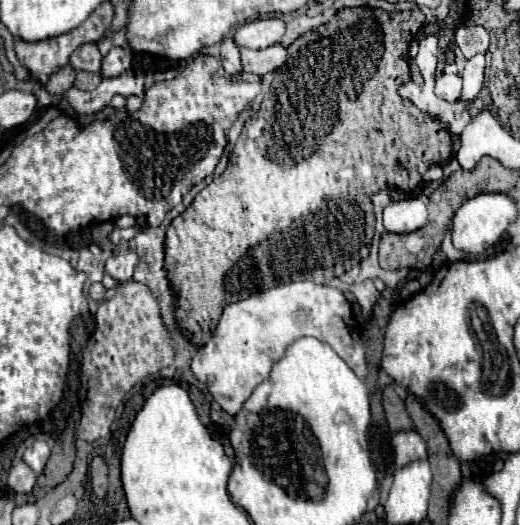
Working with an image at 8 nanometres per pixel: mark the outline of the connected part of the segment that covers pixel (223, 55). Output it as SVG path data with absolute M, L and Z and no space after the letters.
M224 38L222 40L222 48L220 48L220 60L222 60L222 66L224 70L232 76L236 72L242 70L240 66L240 54L238 54L238 46L232 38Z

